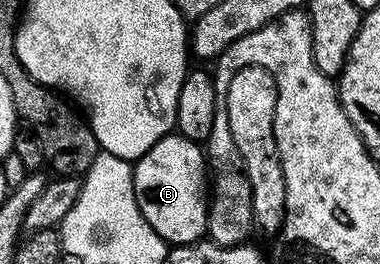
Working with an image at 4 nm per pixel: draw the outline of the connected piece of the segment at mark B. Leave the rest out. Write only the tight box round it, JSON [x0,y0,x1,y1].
[132,132,211,247]

